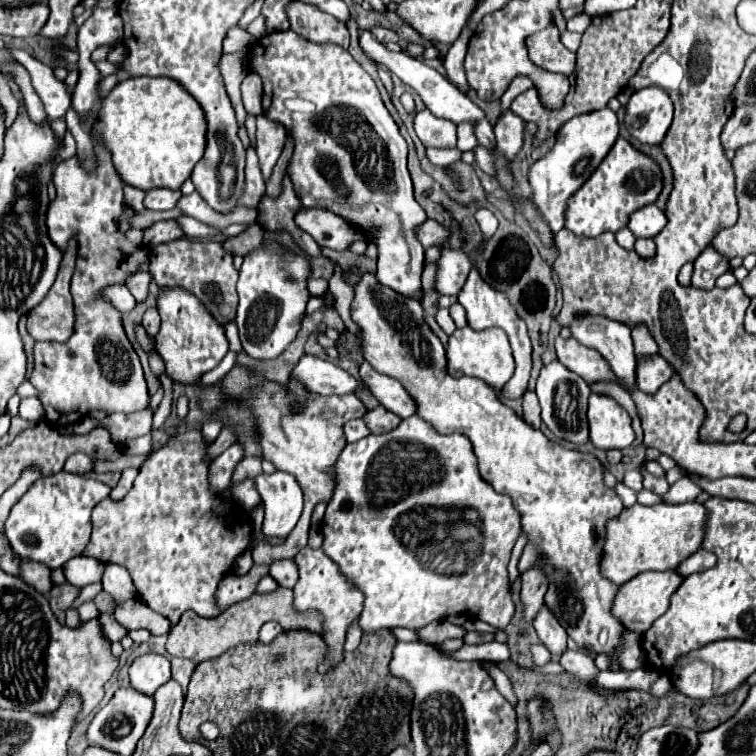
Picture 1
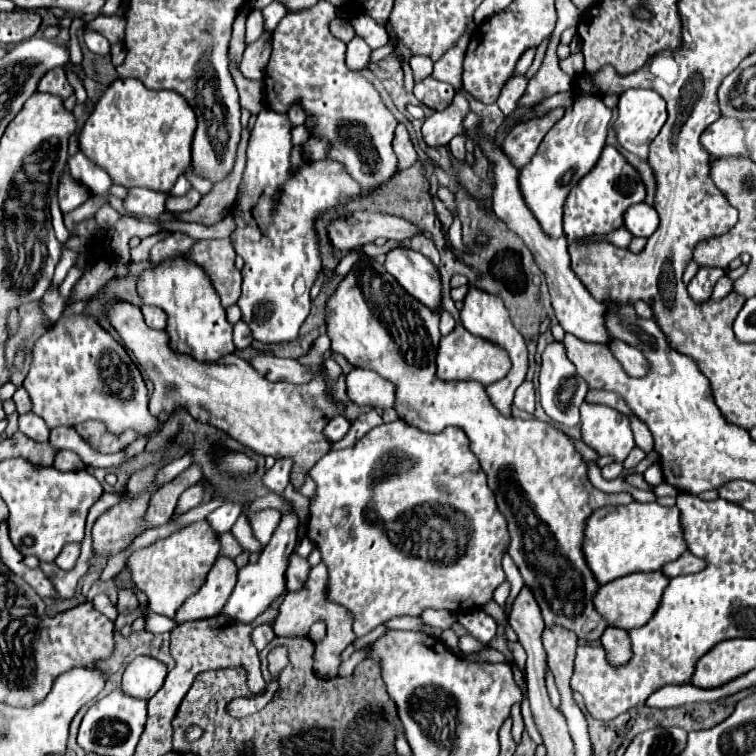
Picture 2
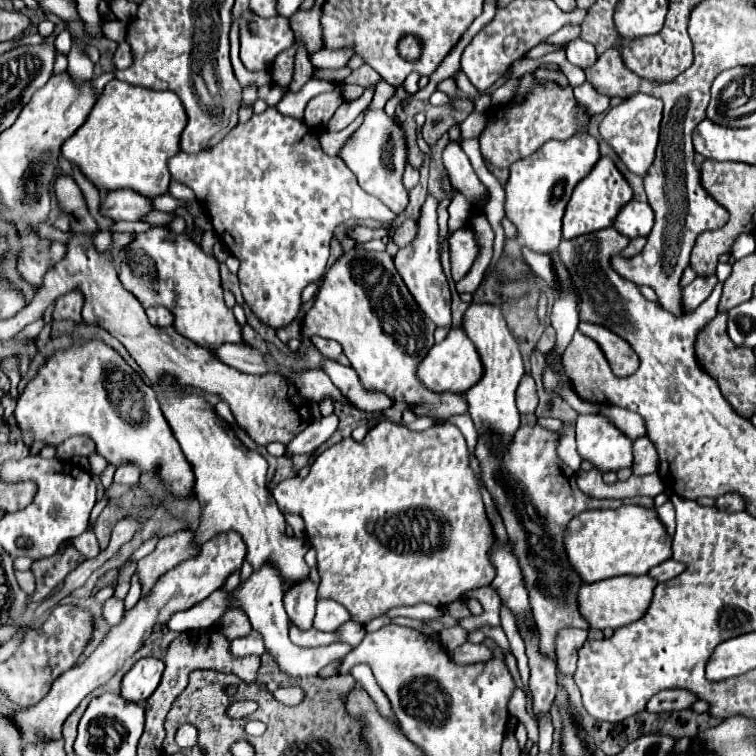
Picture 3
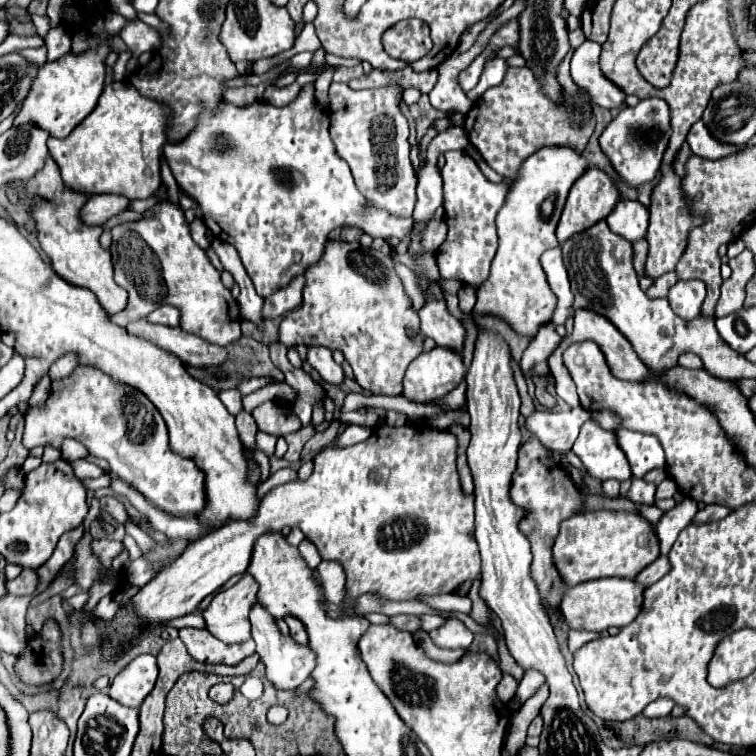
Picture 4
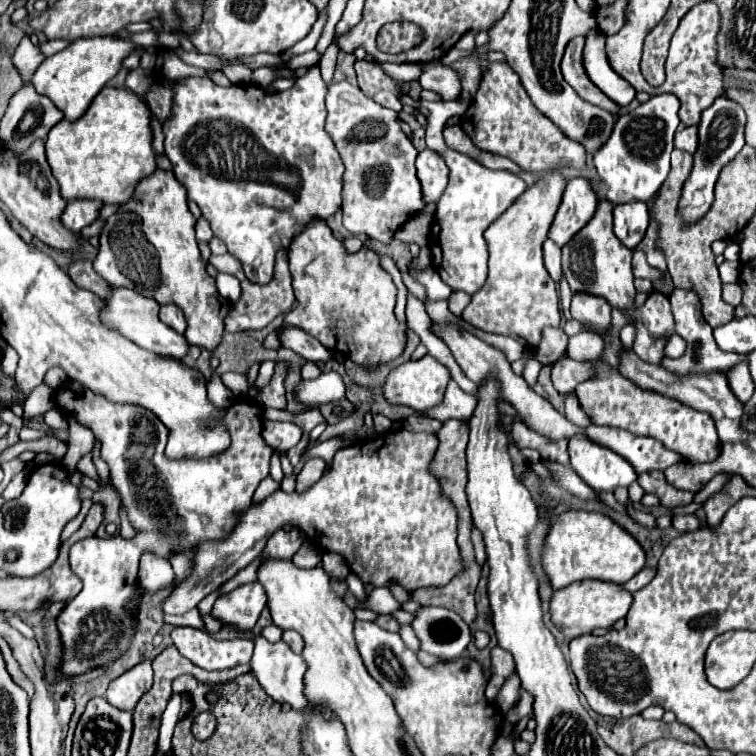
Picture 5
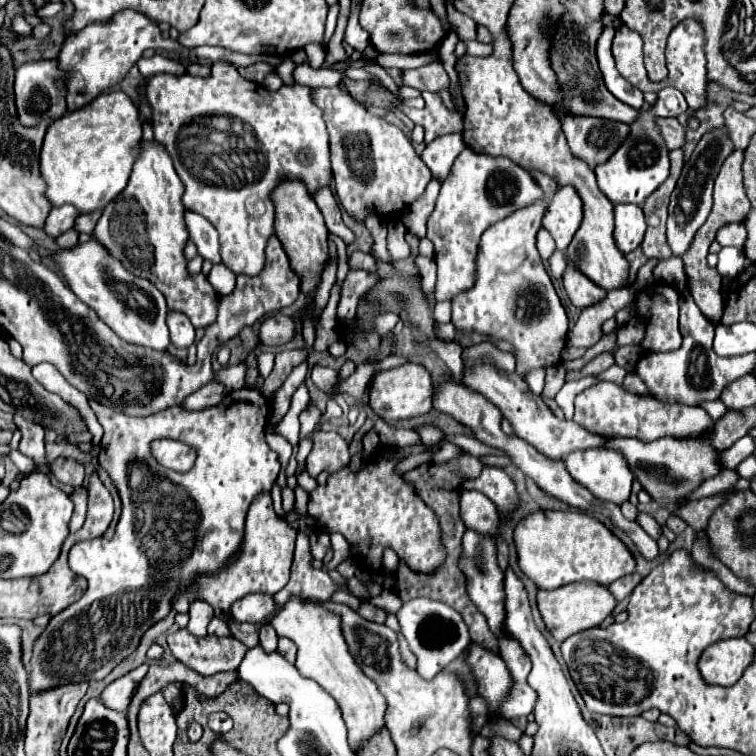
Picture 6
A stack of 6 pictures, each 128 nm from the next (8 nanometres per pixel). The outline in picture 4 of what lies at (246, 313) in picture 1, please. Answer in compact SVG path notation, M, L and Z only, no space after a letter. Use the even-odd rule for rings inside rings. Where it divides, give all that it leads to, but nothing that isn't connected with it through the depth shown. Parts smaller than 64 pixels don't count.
M306 84L300 96L284 108L266 102L236 108L222 102L218 112L202 112L196 128L182 142L166 144L164 148L164 158L178 186L200 204L204 224L214 238L238 250L242 266L260 298L268 298L272 292L286 288L292 278L302 276L306 268L316 264L334 228L356 226L374 238L402 238L412 232L412 218L392 216L382 208L372 208L368 200L364 200L354 186L348 164L336 154L328 128L330 118L316 104L314 84Z

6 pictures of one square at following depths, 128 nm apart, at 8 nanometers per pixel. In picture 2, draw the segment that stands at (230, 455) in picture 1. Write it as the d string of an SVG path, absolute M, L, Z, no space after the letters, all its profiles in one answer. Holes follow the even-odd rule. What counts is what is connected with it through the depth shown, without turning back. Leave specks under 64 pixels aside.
M199 484L186 489L180 495L176 508L174 509L174 513L170 519L173 519L175 516L182 514L197 505L200 505L203 499L204 491L204 486Z

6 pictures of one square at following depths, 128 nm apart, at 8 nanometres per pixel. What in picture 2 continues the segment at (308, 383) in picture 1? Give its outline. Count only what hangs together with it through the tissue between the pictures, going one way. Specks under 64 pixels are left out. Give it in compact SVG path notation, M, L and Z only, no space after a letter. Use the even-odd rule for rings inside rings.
M258 354L250 364L272 382L282 380L282 382L290 382L290 384L306 384L314 378L314 372L308 366L300 364L298 360L290 360L290 358Z

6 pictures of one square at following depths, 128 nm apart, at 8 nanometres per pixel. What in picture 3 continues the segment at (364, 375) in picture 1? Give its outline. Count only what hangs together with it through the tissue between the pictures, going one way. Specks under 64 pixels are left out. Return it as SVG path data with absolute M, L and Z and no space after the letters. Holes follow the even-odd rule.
M328 360L328 362L324 362L324 370L330 376L330 380L334 382L334 386L340 388L342 396L354 408L364 410L364 412L382 412L382 410L392 406L392 400L386 394L376 392L376 390L366 390L360 384L360 378L358 378L354 368Z

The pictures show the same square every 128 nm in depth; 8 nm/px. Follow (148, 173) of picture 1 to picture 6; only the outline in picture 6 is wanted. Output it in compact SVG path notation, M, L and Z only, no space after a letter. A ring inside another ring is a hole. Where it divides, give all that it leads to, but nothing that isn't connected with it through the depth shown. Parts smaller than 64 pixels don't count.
M124 92L100 94L84 108L54 120L40 152L40 172L48 184L48 200L54 206L72 204L82 214L104 208L126 188L132 164L140 154L140 142L140 112Z

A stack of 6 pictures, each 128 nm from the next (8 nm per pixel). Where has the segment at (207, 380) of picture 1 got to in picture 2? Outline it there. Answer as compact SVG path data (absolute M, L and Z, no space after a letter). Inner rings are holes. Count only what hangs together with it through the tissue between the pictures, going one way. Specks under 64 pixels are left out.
M239 320L233 327L233 342L238 350L247 348L254 340L250 329L244 329L244 326L244 322Z

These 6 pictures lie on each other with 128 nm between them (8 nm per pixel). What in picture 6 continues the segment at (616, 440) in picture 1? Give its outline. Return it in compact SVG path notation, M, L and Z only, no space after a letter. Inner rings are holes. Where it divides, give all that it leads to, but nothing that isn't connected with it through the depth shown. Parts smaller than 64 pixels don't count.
M588 448L588 450L578 450L578 452L570 452L564 458L564 464L570 472L570 476L580 482L582 486L586 486L596 498L600 500L608 500L614 504L622 504L630 498L630 490L632 490L632 480L634 474L630 470L628 460L624 458L622 452L616 452L612 448Z

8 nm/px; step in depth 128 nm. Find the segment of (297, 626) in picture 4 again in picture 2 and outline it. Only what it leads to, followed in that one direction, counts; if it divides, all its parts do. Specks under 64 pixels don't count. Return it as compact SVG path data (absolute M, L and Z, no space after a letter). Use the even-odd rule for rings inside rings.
M292 552L290 560L288 560L288 580L286 580L286 590L300 590L308 578L310 572L310 564L306 558L298 556L296 552Z

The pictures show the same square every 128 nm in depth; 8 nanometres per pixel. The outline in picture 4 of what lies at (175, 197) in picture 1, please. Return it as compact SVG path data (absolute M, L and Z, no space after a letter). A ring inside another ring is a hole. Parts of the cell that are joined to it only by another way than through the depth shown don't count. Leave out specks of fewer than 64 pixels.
M112 194L90 196L80 216L86 224L104 224L112 216L128 210L128 206L130 206L130 200L126 196L112 196Z

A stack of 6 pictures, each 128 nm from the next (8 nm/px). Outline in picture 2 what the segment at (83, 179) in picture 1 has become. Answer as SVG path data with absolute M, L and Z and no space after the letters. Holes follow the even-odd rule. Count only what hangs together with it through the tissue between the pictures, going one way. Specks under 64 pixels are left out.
M64 174L60 178L60 186L58 186L58 200L60 200L60 210L62 214L82 206L86 200L90 198L90 190L80 184L78 180L74 180L70 174ZM72 314L58 320L58 324L48 330L32 348L32 366L24 378L24 388L32 398L32 412L38 414L48 428L74 426L84 420L102 420L112 434L120 434L134 428L138 434L156 434L160 430L158 420L148 412L148 390L142 380L140 370L128 356L126 348L116 342L100 324L96 316Z

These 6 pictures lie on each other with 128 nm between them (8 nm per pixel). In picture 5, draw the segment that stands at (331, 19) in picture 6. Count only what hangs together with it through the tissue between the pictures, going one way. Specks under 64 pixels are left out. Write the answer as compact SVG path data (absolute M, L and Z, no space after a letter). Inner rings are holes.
M316 50L305 52L290 60L290 68L300 68L300 66L312 66L320 60L321 56Z

